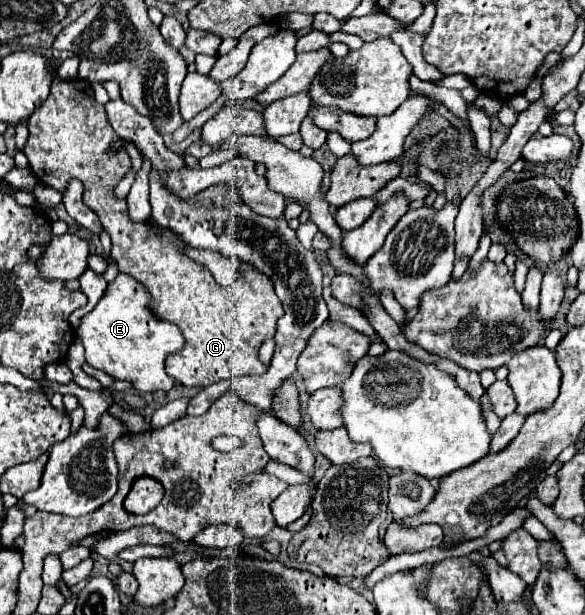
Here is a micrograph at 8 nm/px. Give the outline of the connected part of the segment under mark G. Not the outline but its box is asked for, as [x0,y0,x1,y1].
[22,59,284,387]

